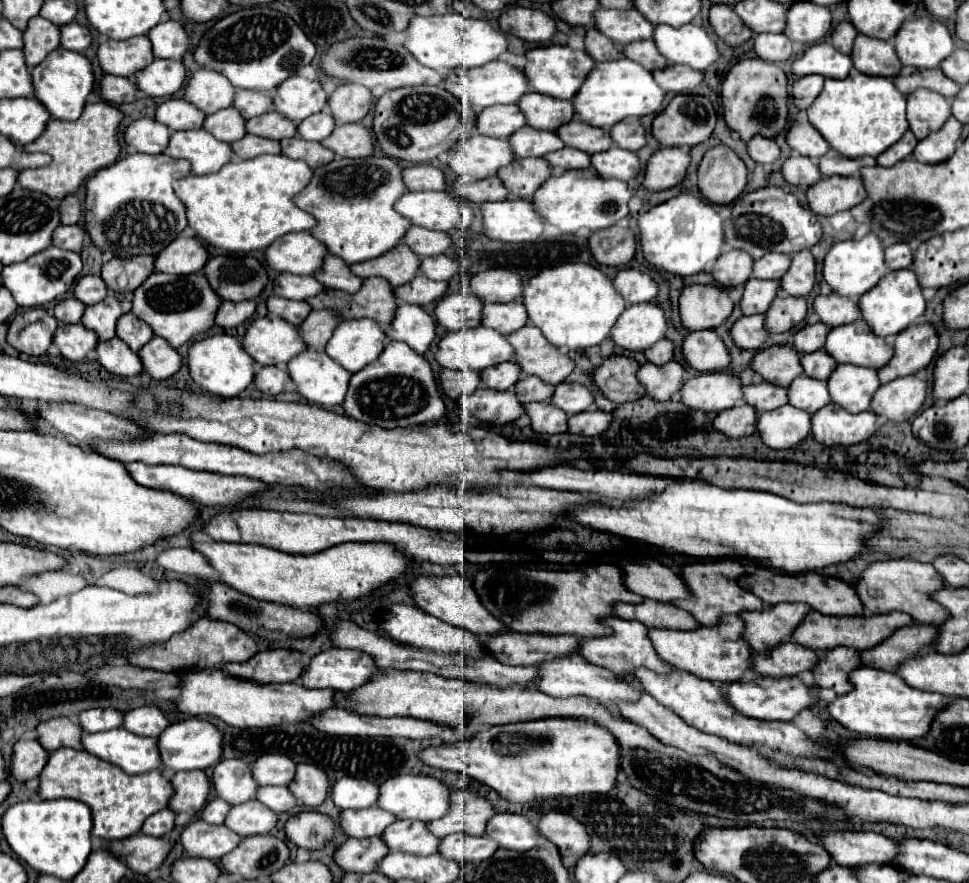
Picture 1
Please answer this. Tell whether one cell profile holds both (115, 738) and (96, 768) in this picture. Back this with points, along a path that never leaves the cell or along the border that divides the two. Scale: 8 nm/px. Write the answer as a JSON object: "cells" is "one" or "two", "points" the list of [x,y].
{"cells":"two","points":[[82,749],[96,757],[100,757],[104,761],[108,761],[108,763],[121,767],[130,775],[141,775],[154,769],[164,773]]}

